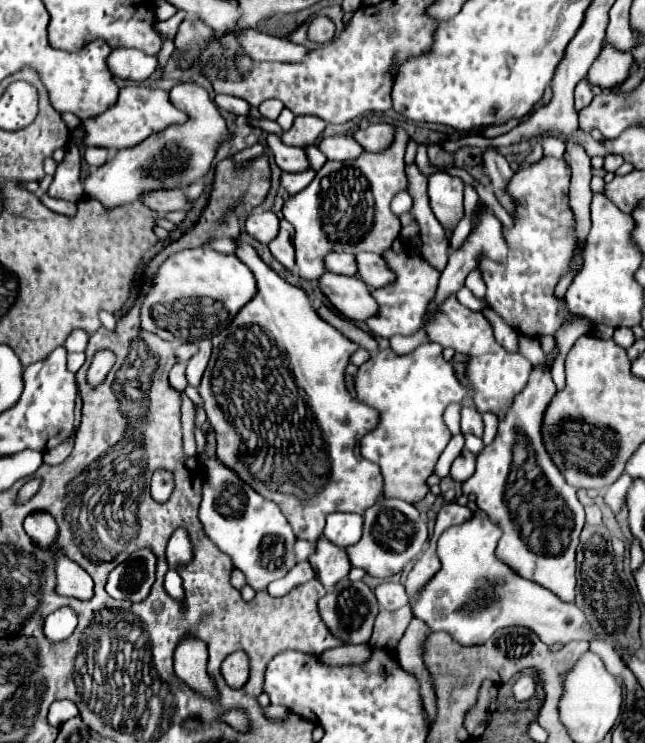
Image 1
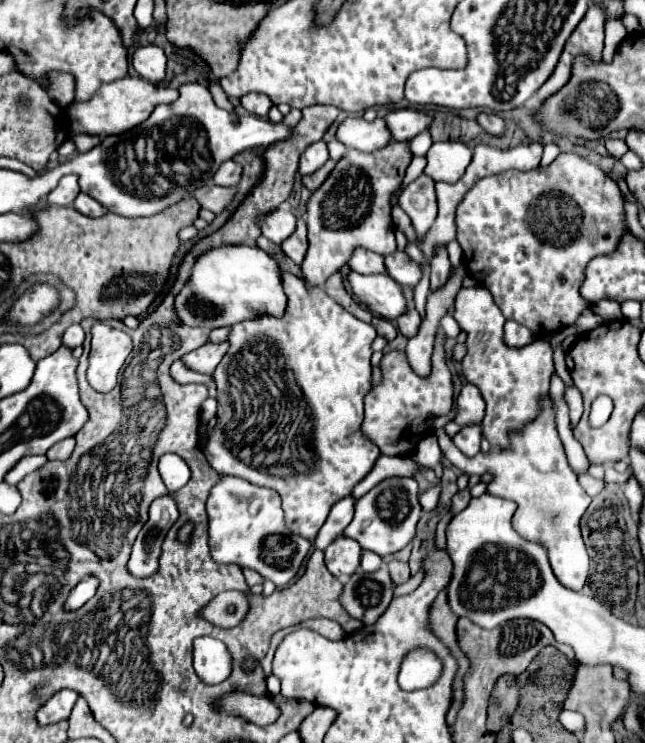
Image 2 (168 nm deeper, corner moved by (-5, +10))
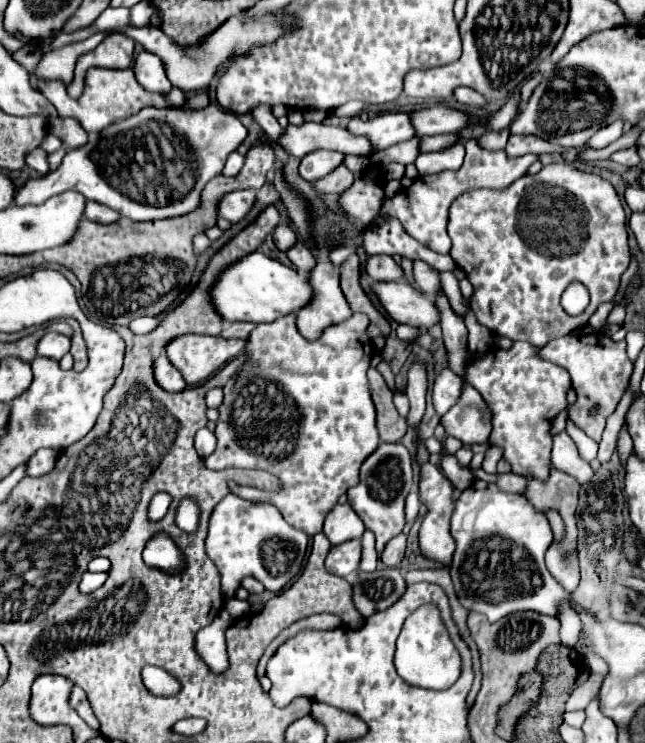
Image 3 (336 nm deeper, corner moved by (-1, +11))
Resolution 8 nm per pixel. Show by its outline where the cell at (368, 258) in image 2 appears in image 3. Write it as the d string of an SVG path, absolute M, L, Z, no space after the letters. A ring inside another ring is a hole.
M369 256L365 262L365 272L371 280L377 282L391 282L401 280L403 270L391 256Z

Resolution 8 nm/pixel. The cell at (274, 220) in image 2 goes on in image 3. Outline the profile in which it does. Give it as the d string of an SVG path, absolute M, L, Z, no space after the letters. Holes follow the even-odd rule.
M281 222L273 232L271 232L271 236L273 236L273 242L275 242L275 246L279 248L279 250L289 250L295 242L297 242L297 234L295 234L295 230L289 226L289 224L285 224L285 222Z

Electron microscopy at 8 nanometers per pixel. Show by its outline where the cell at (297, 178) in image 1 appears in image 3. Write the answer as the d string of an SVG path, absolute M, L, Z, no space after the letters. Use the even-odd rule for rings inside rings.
M341 164L341 166L337 166L333 172L329 172L329 176L323 176L321 180L313 182L313 186L315 186L317 192L321 192L321 194L339 194L339 192L343 192L345 188L351 186L353 178L355 178L353 172L349 172L349 170Z

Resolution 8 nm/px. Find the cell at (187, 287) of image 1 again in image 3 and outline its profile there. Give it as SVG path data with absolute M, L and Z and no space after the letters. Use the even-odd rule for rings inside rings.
M251 252L249 256L237 260L237 264L229 264L229 268L217 276L209 290L209 300L225 322L259 324L303 308L311 300L311 286L307 284L307 274L299 274L263 252Z

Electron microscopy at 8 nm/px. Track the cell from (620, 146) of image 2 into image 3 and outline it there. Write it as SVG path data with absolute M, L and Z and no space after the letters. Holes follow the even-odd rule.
M617 120L615 124L611 124L611 126L599 130L597 136L593 136L587 144L589 144L591 148L597 148L597 150L599 150L599 148L605 148L605 146L609 146L611 142L615 142L615 140L623 134L621 128L623 128L623 120Z

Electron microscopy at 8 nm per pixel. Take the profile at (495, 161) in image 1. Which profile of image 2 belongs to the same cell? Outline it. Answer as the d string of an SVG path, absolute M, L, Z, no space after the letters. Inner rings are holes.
M479 113L477 121L491 135L503 135L503 131L505 131L505 123L497 113Z

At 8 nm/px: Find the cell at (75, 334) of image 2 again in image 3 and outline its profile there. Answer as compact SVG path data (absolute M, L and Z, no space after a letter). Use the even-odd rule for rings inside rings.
M49 332L41 338L39 346L37 346L37 352L39 356L49 356L49 358L55 358L55 360L61 360L71 348L71 340L69 336L63 336L63 334L57 334L57 332Z

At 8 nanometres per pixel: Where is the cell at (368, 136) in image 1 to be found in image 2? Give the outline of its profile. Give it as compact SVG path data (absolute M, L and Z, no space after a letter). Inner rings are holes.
M399 109L399 111L391 111L385 117L385 121L387 121L395 141L409 141L415 135L427 131L433 117L425 115L421 111L415 111L415 109Z

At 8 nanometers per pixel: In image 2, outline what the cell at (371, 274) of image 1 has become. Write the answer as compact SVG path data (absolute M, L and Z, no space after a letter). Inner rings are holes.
M395 251L391 255L385 257L385 265L387 265L387 273L399 283L399 285L411 285L415 287L421 281L421 269L419 265L405 253Z

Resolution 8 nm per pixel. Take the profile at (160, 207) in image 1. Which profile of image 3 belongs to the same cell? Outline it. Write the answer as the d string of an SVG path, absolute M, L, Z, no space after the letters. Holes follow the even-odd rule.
M241 190L241 192L229 192L229 196L221 198L221 204L217 204L217 214L229 222L239 222L251 208L255 200L257 190Z

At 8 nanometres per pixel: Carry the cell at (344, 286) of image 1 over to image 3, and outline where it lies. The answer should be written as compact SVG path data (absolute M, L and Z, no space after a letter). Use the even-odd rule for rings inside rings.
M371 282L371 290L385 312L399 324L429 328L439 322L435 302L405 282Z

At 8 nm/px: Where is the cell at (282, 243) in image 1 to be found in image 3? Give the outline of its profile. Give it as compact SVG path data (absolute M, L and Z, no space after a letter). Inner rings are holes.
M297 240L297 244L293 244L293 248L289 248L287 258L295 264L297 272L301 272L301 274L307 274L313 268L313 264L315 264L313 262L315 256L313 256L311 248L305 242L301 242L301 240Z

